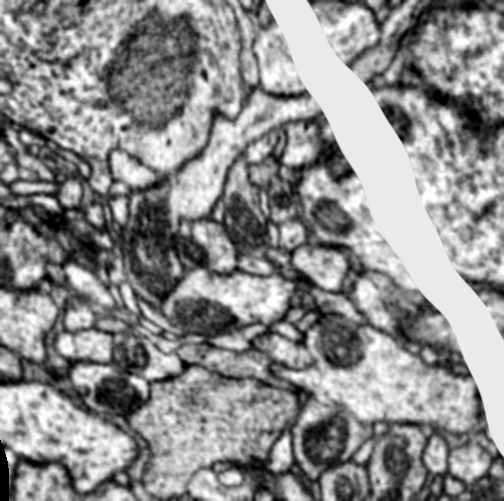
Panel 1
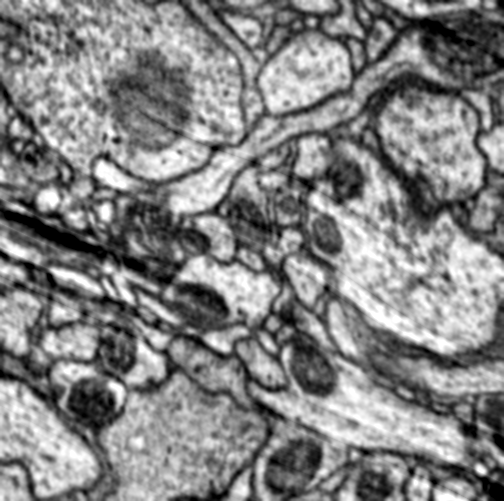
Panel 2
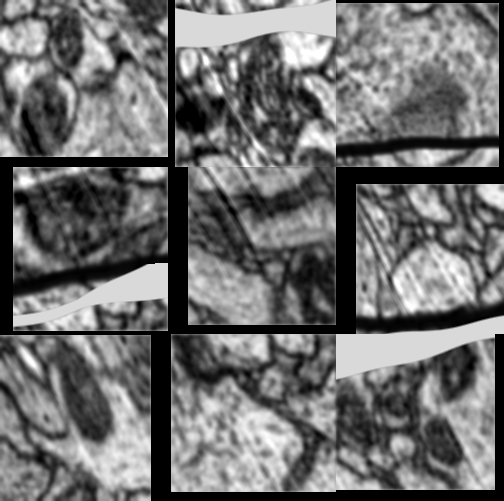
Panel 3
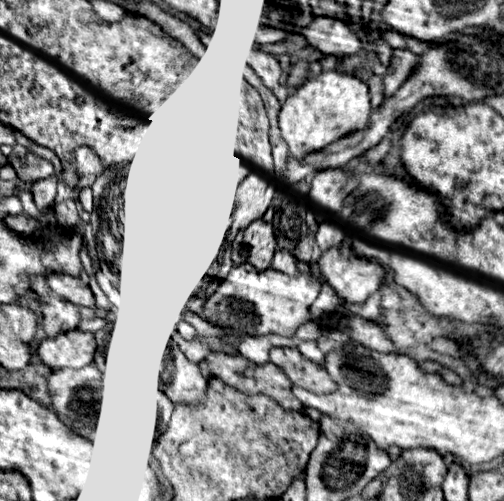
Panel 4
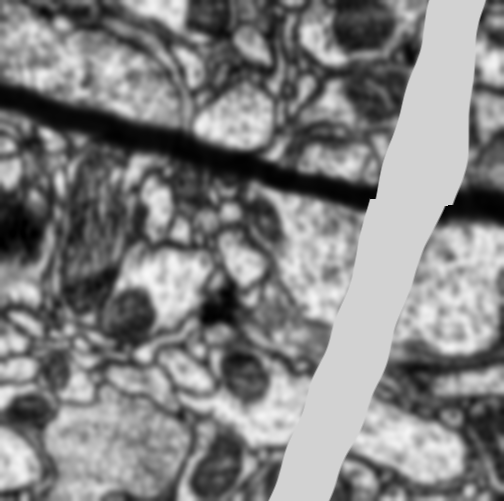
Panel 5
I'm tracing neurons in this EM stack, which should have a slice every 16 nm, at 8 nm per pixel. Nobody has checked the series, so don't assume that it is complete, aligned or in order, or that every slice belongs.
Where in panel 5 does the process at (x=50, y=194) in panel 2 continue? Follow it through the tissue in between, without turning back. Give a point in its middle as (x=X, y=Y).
(x=9, y=170)

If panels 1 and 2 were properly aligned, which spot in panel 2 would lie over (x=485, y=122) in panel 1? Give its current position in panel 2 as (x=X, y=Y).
(x=429, y=200)

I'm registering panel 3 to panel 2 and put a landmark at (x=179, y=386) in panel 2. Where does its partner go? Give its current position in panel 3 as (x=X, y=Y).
(x=130, y=75)

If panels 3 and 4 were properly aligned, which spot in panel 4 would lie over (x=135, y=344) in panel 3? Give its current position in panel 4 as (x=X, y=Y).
(x=435, y=327)

